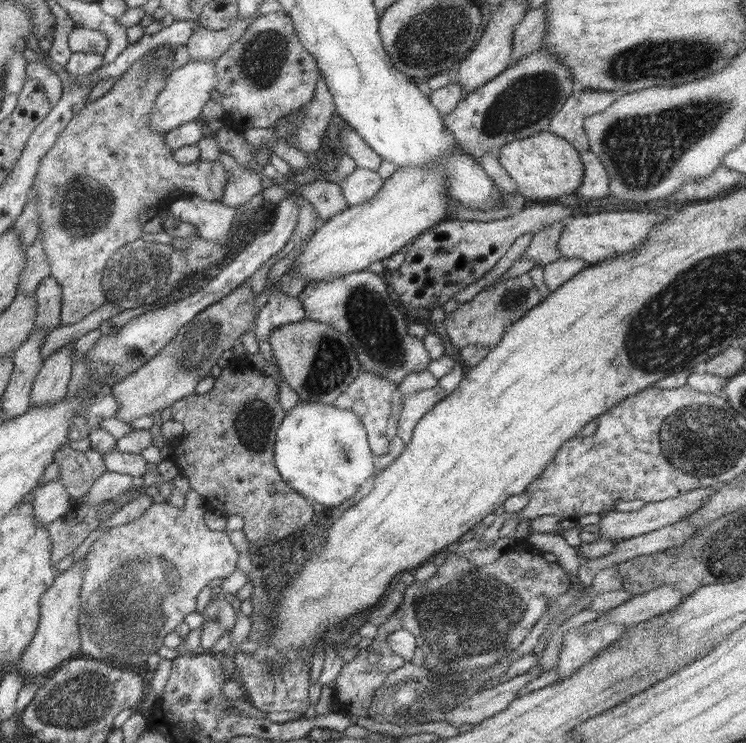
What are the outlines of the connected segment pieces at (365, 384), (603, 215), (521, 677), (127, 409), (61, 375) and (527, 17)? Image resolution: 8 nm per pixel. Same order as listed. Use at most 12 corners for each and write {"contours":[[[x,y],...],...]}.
{"contours":[[[360,370],[332,404],[351,410],[371,452],[389,450],[386,429],[397,384]],[[661,213],[574,216],[560,258],[588,266],[635,253]],[[536,664],[444,713],[455,727],[477,725],[503,711],[543,670]],[[242,283],[109,388],[131,422],[193,394],[253,328]],[[74,343],[42,362],[29,391],[29,406],[64,398]],[[544,3],[525,12],[513,29],[509,65],[541,48]]]}

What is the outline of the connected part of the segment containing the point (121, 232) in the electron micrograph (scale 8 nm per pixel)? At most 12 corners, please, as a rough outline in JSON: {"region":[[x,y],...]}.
{"region":[[149,51],[85,103],[33,177],[61,326],[105,302],[115,250],[221,162],[179,164]]}

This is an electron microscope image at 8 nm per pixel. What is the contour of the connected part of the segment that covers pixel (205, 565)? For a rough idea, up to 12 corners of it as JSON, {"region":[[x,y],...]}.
{"region":[[151,503],[87,542],[80,656],[142,668],[213,578],[227,533]]}

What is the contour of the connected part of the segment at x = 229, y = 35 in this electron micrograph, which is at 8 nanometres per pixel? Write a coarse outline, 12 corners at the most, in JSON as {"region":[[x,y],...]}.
{"region":[[255,12],[227,28],[193,29],[186,48],[190,60],[215,60],[241,37]]}

